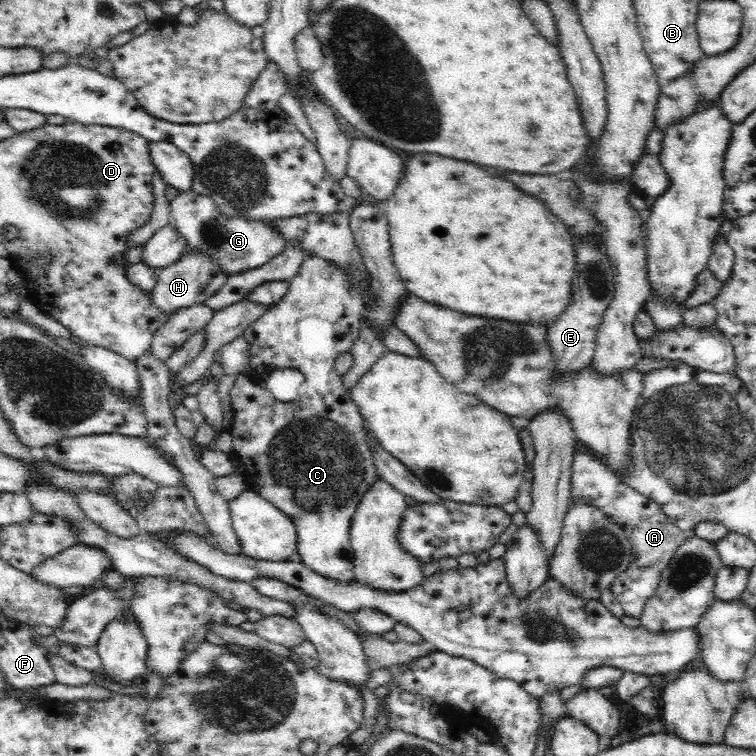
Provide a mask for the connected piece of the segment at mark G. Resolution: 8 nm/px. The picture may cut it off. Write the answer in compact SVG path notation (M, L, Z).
M192 190L180 193L169 204L169 223L187 240L187 246L211 256L227 276L260 268L284 252L287 242L278 231L274 231L274 227L264 221L246 220L240 215L222 215L212 199L200 196Z

